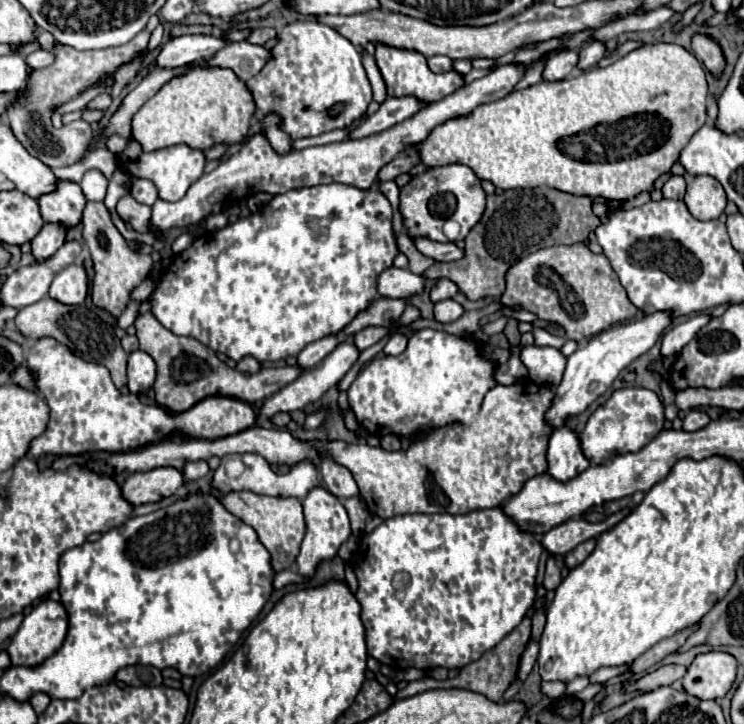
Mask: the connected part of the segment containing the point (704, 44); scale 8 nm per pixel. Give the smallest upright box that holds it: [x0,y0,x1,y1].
[691,33,725,77]

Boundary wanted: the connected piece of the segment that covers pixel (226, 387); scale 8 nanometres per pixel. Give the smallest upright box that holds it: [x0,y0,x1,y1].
[133,313,303,413]

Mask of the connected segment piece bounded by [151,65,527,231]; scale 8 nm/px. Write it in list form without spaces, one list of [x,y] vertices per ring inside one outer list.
[[[503,65],[497,71],[489,73],[487,77],[457,89],[453,95],[447,95],[437,103],[429,103],[427,107],[421,107],[413,117],[365,139],[341,141],[341,143],[331,143],[323,147],[307,147],[301,151],[289,151],[287,155],[279,155],[273,151],[267,139],[257,133],[239,153],[231,155],[215,171],[205,173],[197,183],[193,183],[193,187],[189,187],[187,195],[181,201],[171,203],[171,201],[157,199],[153,205],[151,223],[161,231],[199,223],[201,219],[217,213],[219,203],[227,205],[229,195],[233,195],[235,191],[241,191],[241,199],[243,199],[259,191],[277,195],[281,191],[291,191],[293,187],[311,187],[317,183],[349,183],[353,187],[371,189],[383,165],[391,163],[399,153],[409,153],[413,147],[423,143],[437,125],[443,125],[449,119],[467,117],[473,113],[475,107],[503,99],[513,91],[513,87],[517,85],[517,81],[525,71],[527,71],[525,67]]]

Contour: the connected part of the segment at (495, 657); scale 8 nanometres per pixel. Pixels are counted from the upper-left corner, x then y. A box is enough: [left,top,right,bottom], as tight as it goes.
[403,617,531,703]

